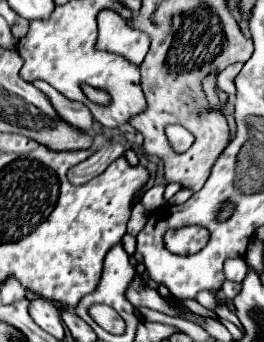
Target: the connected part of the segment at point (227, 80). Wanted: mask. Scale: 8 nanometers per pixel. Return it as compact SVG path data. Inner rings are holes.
M234 63L224 68L220 74L218 74L218 88L224 90L226 94L234 94L234 76L240 72L243 67L243 63Z

